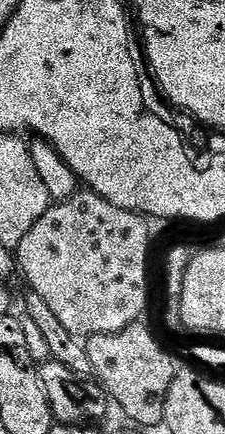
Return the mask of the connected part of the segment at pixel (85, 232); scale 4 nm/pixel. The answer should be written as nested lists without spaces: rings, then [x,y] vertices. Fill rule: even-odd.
[[[80,191],[75,193],[69,199],[64,201],[56,201],[47,210],[45,215],[41,215],[41,219],[37,219],[37,223],[33,223],[29,235],[25,235],[25,239],[21,239],[17,250],[17,269],[23,277],[28,281],[30,292],[41,295],[41,299],[45,299],[45,303],[51,310],[53,315],[57,315],[57,320],[65,327],[65,331],[69,331],[80,339],[86,339],[93,335],[109,335],[121,331],[125,327],[136,324],[140,320],[139,317],[147,309],[147,260],[151,257],[151,229],[148,218],[141,213],[134,213],[128,209],[117,207],[113,203],[109,203],[109,199],[105,199],[101,195],[90,191]]]

